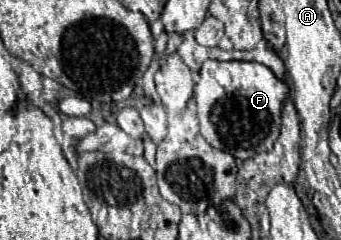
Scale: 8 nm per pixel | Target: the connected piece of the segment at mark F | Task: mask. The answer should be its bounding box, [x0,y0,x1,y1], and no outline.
[194,59,288,161]

